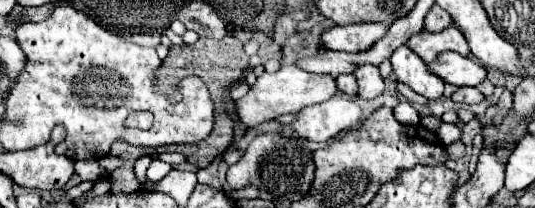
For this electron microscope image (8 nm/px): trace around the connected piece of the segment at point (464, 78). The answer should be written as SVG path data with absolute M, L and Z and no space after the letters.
M442 53L442 57L438 57L434 65L428 63L428 67L440 79L456 87L466 87L466 85L474 87L486 79L486 69L480 63L472 61L470 57L462 57L458 53Z

